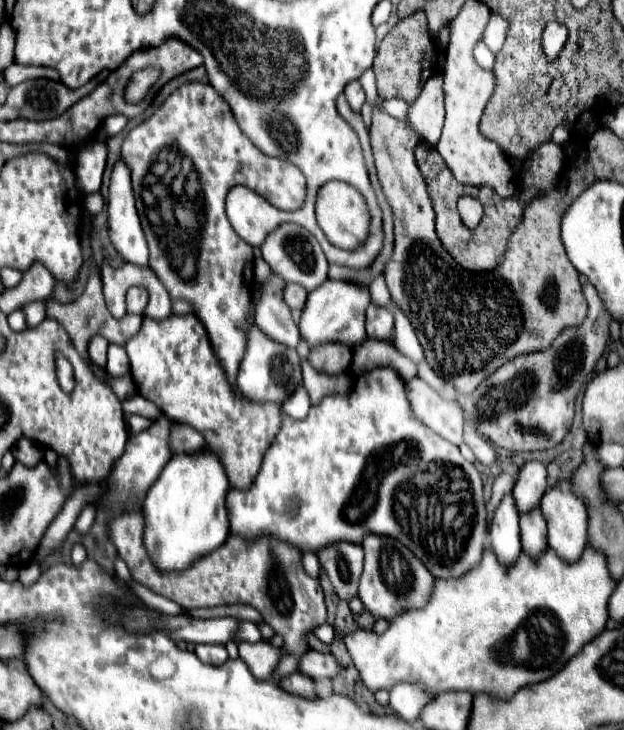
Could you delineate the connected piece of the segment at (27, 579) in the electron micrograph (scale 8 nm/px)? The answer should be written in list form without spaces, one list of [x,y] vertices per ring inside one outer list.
[[[31,562],[31,564],[25,566],[23,570],[19,570],[19,580],[21,580],[23,584],[33,584],[33,582],[39,578],[39,574],[41,574],[39,562]]]

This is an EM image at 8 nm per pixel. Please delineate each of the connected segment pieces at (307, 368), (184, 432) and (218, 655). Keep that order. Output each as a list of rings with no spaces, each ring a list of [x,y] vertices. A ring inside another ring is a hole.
[[[301,360],[301,368],[303,368],[303,386],[311,396],[311,404],[317,404],[327,394],[335,394],[335,392],[345,394],[351,388],[349,374],[337,374],[337,376],[325,374],[315,370],[307,360]]]
[[[173,424],[171,428],[173,430],[169,434],[169,444],[171,444],[173,454],[195,452],[195,450],[199,450],[199,446],[205,444],[205,440],[195,430],[191,430],[187,424]]]
[[[197,644],[195,646],[195,654],[201,662],[205,664],[223,664],[227,660],[227,650],[225,646],[207,646],[207,644]]]

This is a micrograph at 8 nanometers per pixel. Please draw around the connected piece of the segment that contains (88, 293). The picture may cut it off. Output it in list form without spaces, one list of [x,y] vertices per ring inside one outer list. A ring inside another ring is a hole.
[[[91,270],[91,272],[89,272],[89,276],[87,276],[87,286],[85,286],[83,294],[81,294],[77,300],[73,300],[73,302],[69,302],[69,304],[59,304],[59,302],[49,300],[49,302],[47,302],[47,318],[57,320],[57,322],[63,324],[63,328],[69,332],[75,348],[81,352],[84,362],[87,362],[87,366],[93,374],[95,374],[96,378],[105,385],[107,385],[105,368],[95,365],[89,358],[89,353],[87,352],[89,338],[95,336],[95,334],[101,334],[101,336],[105,336],[109,342],[123,346],[123,342],[127,342],[127,338],[131,338],[131,334],[137,334],[137,332],[139,332],[139,326],[141,326],[141,322],[143,322],[141,316],[131,316],[131,314],[127,314],[127,316],[123,316],[123,320],[117,320],[117,318],[113,318],[113,316],[109,314],[109,310],[105,308],[105,302],[103,302],[101,282],[99,282],[97,270]]]

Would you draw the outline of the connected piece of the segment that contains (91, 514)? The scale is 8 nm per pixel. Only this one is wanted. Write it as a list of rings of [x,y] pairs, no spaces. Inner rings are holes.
[[[85,506],[83,512],[79,514],[77,522],[75,522],[75,530],[81,532],[81,534],[85,534],[91,528],[93,520],[95,520],[95,506]]]

